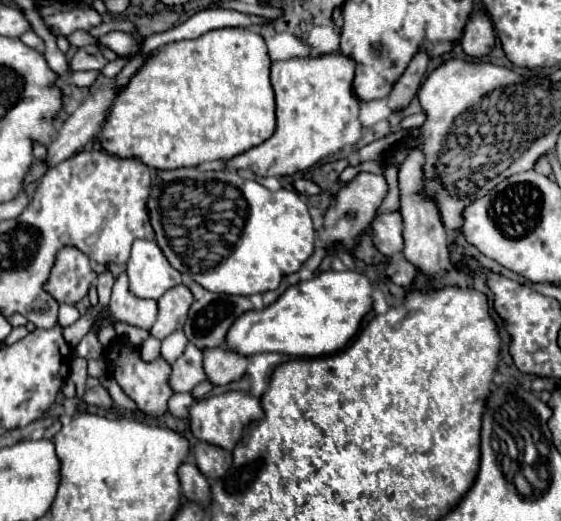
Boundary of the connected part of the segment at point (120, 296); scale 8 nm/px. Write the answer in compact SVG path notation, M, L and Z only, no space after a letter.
M123 272L119 278L115 278L115 286L113 286L111 302L109 302L109 312L119 322L149 330L157 318L157 302L137 298L129 290L129 280L127 280L127 274Z

